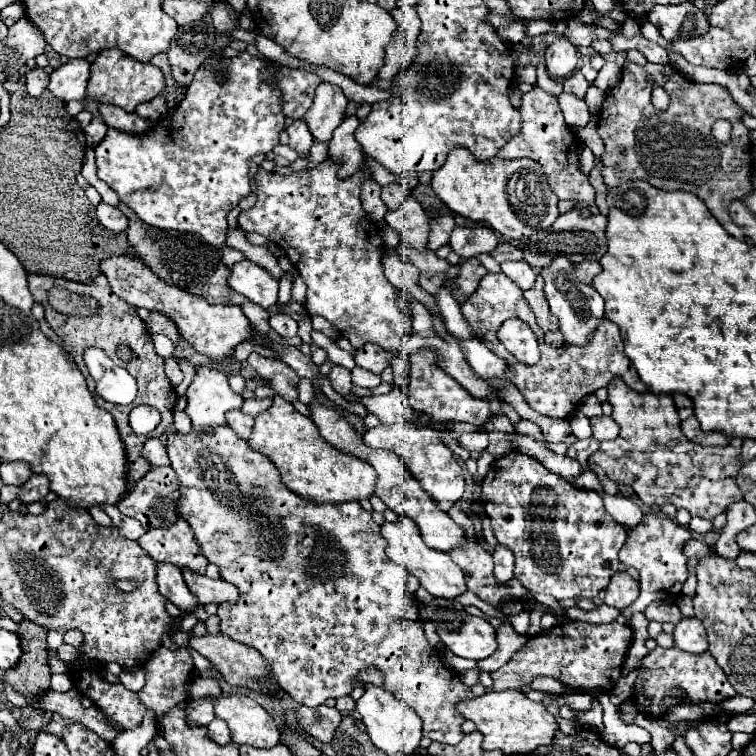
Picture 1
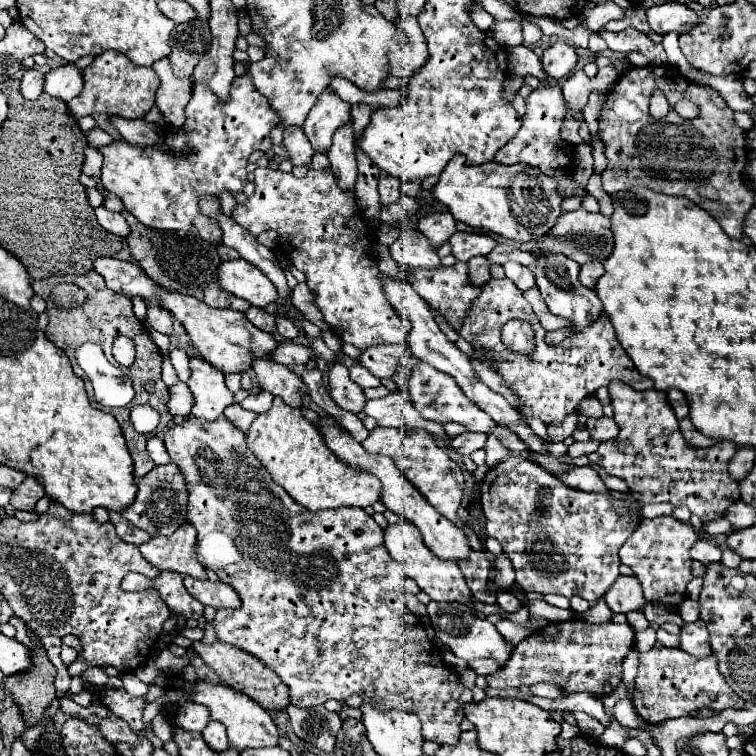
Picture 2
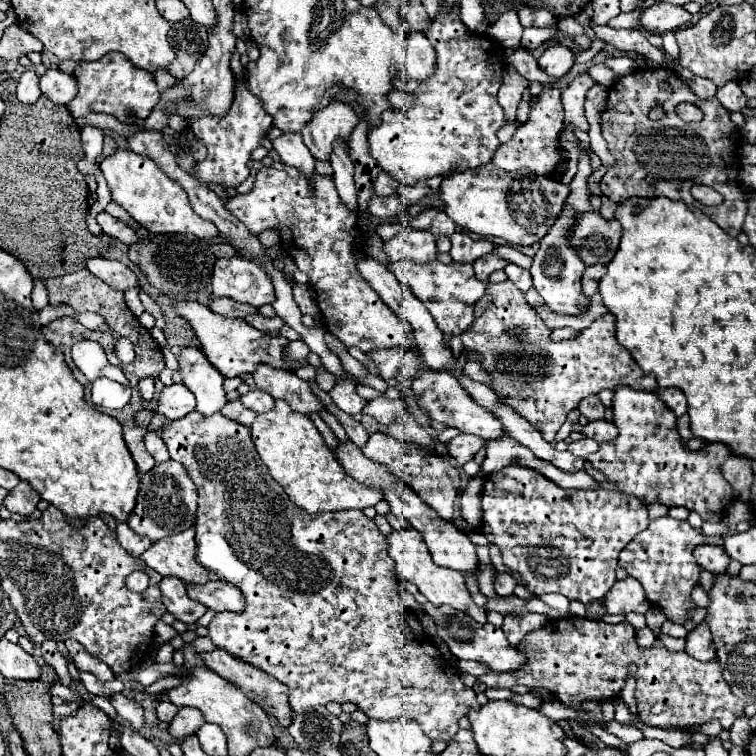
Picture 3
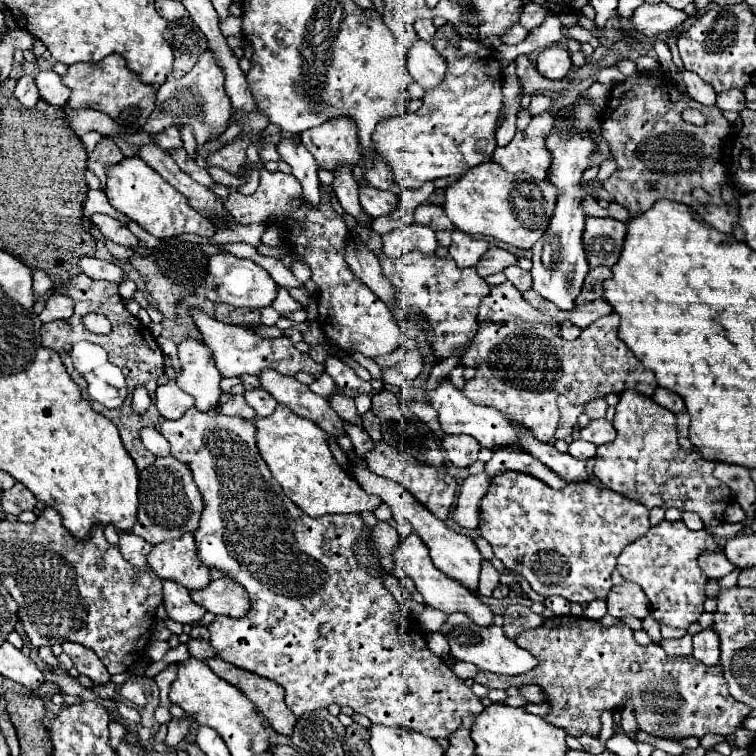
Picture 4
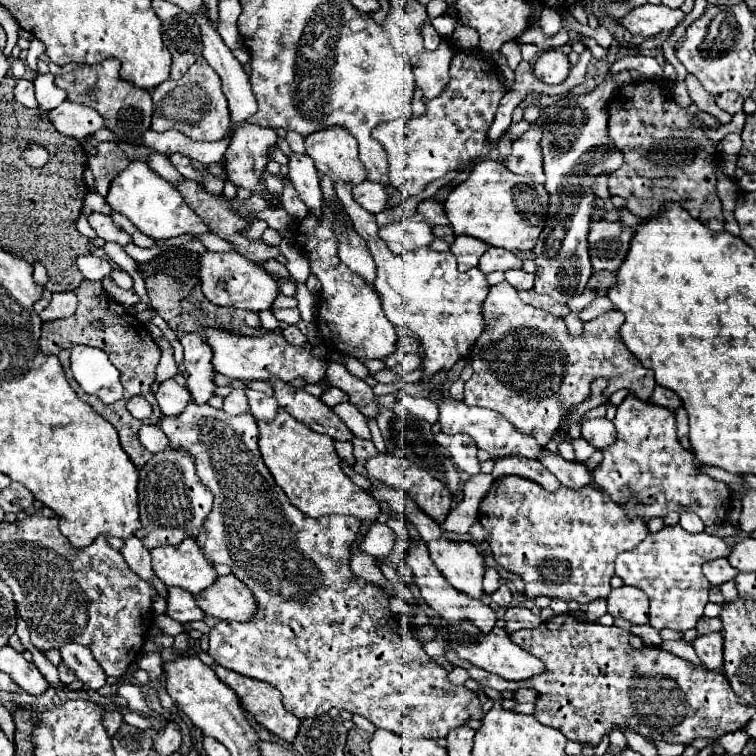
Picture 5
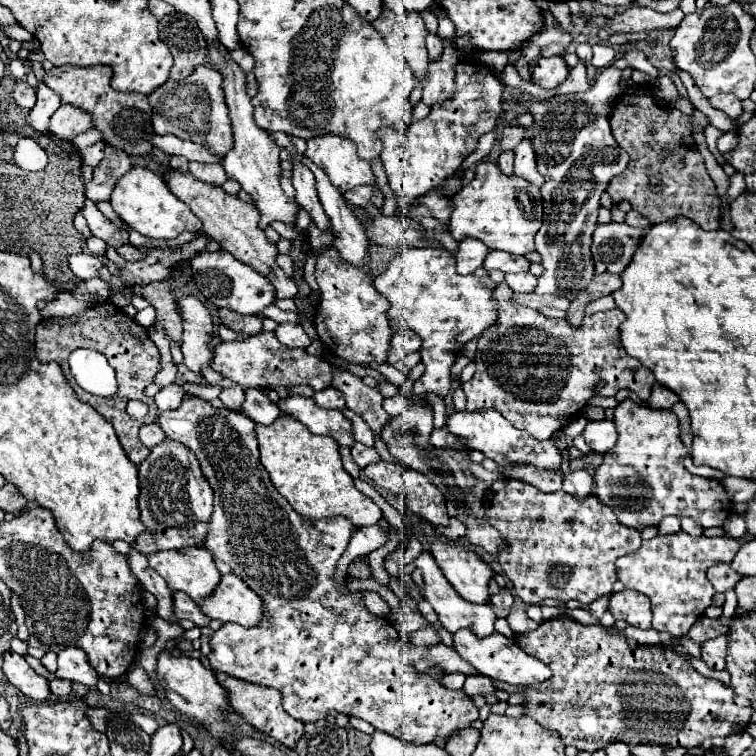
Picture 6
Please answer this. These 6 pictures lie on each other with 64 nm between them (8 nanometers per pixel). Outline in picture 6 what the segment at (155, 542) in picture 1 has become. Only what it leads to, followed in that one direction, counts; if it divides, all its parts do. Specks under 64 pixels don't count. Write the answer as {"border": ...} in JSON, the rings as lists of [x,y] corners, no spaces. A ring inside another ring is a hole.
{"border":[[[182,548],[182,550],[166,550],[156,552],[148,558],[148,564],[152,570],[156,570],[168,584],[172,592],[186,592],[196,604],[200,604],[204,598],[208,598],[216,586],[220,584],[222,574],[214,566],[214,558],[206,548]]]}

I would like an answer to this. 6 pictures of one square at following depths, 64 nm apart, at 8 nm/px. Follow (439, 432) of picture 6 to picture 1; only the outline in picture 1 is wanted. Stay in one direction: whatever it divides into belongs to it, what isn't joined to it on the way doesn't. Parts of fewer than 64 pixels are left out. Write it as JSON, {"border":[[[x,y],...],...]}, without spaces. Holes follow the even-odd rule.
{"border":[[[472,432],[458,436],[458,444],[468,452],[482,452],[488,446],[488,436],[484,432]]]}

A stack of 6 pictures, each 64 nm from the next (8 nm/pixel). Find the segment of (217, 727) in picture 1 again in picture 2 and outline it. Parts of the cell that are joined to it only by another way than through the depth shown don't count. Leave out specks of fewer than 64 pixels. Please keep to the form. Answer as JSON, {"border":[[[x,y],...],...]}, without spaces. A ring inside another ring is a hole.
{"border":[[[208,722],[208,726],[202,730],[202,738],[214,752],[224,752],[228,748],[226,728],[220,722]]]}

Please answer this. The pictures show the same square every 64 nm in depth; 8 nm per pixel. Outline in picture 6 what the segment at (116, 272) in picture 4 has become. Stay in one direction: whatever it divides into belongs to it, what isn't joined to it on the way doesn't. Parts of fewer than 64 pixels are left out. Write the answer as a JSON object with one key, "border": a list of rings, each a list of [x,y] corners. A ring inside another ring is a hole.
{"border":[[[80,252],[80,254],[70,254],[68,256],[68,266],[70,270],[80,278],[80,280],[88,280],[98,276],[98,270],[102,266],[102,258]]]}

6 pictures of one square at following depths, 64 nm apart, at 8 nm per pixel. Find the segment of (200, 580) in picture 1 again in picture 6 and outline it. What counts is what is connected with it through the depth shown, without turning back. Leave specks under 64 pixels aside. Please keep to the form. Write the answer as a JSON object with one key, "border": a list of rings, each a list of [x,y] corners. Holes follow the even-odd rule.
{"border":[[[234,574],[222,576],[216,592],[212,592],[212,596],[208,596],[200,608],[210,618],[220,622],[234,622],[246,628],[260,624],[264,616],[264,604],[260,596]]]}

